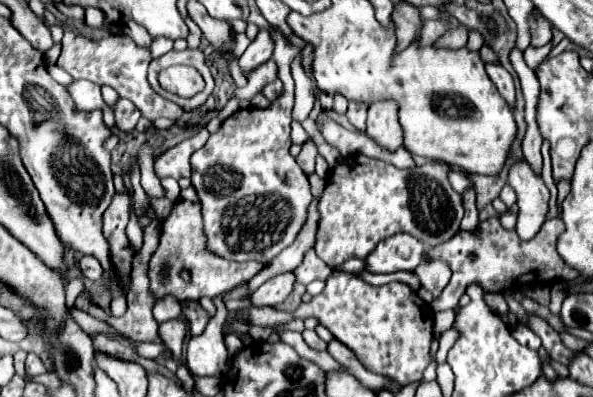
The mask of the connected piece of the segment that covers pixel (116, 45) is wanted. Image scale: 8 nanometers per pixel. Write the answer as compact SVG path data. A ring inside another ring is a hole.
M64 32L62 52L60 52L56 64L60 68L64 68L74 80L90 80L98 86L102 86L102 84L112 86L122 98L132 100L136 104L136 108L142 112L142 116L148 118L150 122L154 122L156 118L178 120L182 116L182 108L178 104L158 96L146 80L146 70L148 70L150 60L152 60L150 52L146 48L138 48L134 44L134 40L126 34L110 34L102 40L88 40L74 32Z

